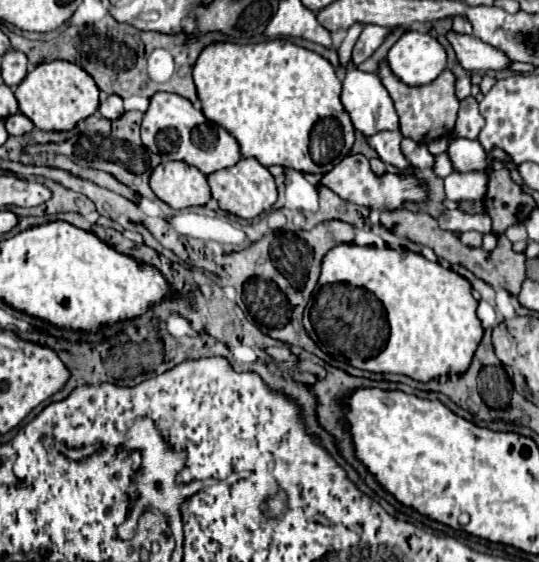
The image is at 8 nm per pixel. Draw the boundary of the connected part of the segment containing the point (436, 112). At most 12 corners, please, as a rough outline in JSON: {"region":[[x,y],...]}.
{"region":[[388,67],[400,131],[418,141],[454,131],[456,75],[444,69],[428,85],[406,85]]}

